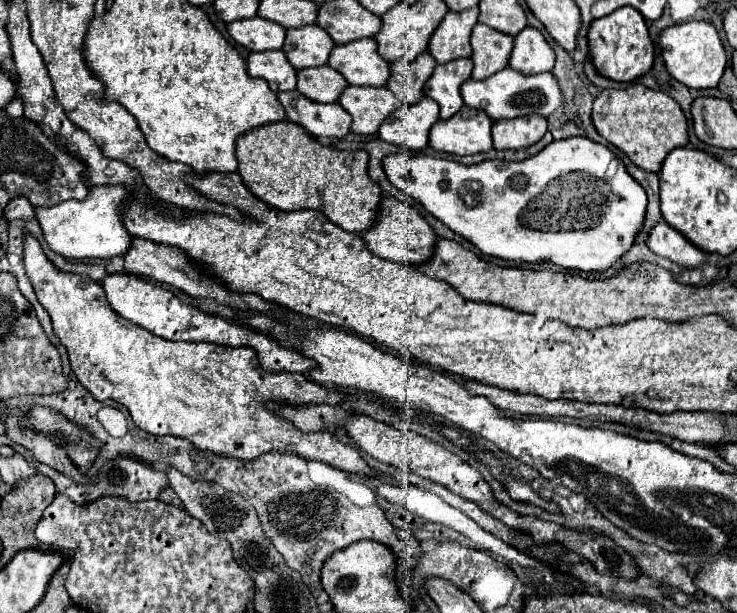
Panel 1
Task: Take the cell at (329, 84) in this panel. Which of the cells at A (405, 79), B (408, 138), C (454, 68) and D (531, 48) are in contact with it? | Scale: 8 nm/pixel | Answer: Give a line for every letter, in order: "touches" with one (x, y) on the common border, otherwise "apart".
A: apart
B: apart
C: apart
D: apart

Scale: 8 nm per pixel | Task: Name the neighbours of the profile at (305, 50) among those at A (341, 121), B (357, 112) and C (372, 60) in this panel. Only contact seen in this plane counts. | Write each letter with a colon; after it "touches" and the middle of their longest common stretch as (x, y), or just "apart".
A: apart
B: apart
C: touches (329, 54)

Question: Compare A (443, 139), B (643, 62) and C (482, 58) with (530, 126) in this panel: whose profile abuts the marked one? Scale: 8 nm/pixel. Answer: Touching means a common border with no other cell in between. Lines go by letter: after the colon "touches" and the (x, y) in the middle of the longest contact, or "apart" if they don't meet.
A: touches (491, 134)
B: apart
C: apart

